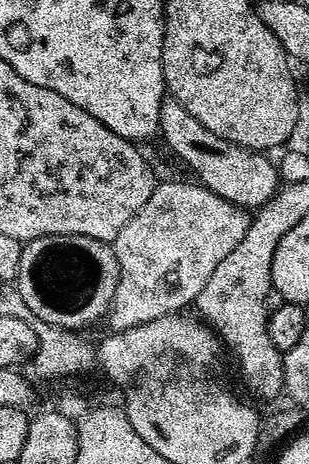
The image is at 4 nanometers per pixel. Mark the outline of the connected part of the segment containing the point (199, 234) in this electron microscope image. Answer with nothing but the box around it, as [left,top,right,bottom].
[105,182,252,332]

